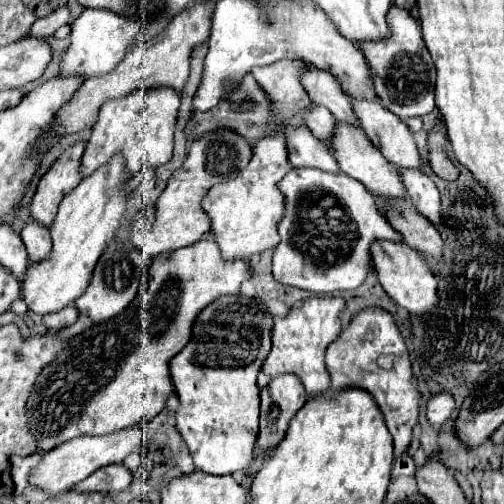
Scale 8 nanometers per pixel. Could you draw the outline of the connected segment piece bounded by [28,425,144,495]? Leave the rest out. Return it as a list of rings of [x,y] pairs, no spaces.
[[[140,425],[130,427],[126,431],[118,431],[112,435],[102,435],[102,437],[76,437],[72,441],[66,441],[64,445],[58,445],[56,449],[48,451],[42,461],[30,471],[28,475],[28,485],[46,491],[48,495],[58,495],[62,491],[70,491],[76,483],[92,475],[96,469],[112,465],[112,463],[122,463],[122,459],[134,451],[140,451],[140,445],[144,443],[144,431]]]

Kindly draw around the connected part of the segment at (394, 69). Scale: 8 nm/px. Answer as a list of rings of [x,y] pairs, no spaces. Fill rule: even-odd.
[[[394,5],[392,11],[388,11],[388,27],[392,27],[392,35],[388,35],[388,39],[380,39],[380,43],[360,43],[368,69],[372,71],[376,97],[380,99],[380,105],[400,119],[428,115],[436,109],[436,67],[422,41],[420,25],[408,11],[400,11],[400,7]],[[412,59],[416,59],[416,91],[412,91]]]

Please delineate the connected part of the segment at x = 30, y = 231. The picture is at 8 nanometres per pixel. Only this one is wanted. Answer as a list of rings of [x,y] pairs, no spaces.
[[[30,221],[24,229],[22,229],[22,241],[26,245],[26,251],[30,255],[32,261],[42,261],[50,255],[52,251],[52,239],[50,239],[50,231],[36,223],[36,221]]]

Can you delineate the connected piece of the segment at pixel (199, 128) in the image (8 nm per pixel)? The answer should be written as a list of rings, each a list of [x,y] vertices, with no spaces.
[[[248,73],[244,75],[244,79],[238,83],[238,89],[234,87],[234,95],[228,93],[224,95],[224,99],[220,99],[220,103],[216,107],[212,107],[212,111],[192,111],[190,119],[184,127],[186,139],[194,141],[200,139],[202,135],[206,135],[208,131],[216,131],[216,129],[232,129],[236,131],[240,137],[248,139],[250,143],[256,143],[260,137],[264,137],[268,133],[268,115],[270,115],[270,103],[264,91],[260,91],[258,83],[254,81],[254,77]]]

